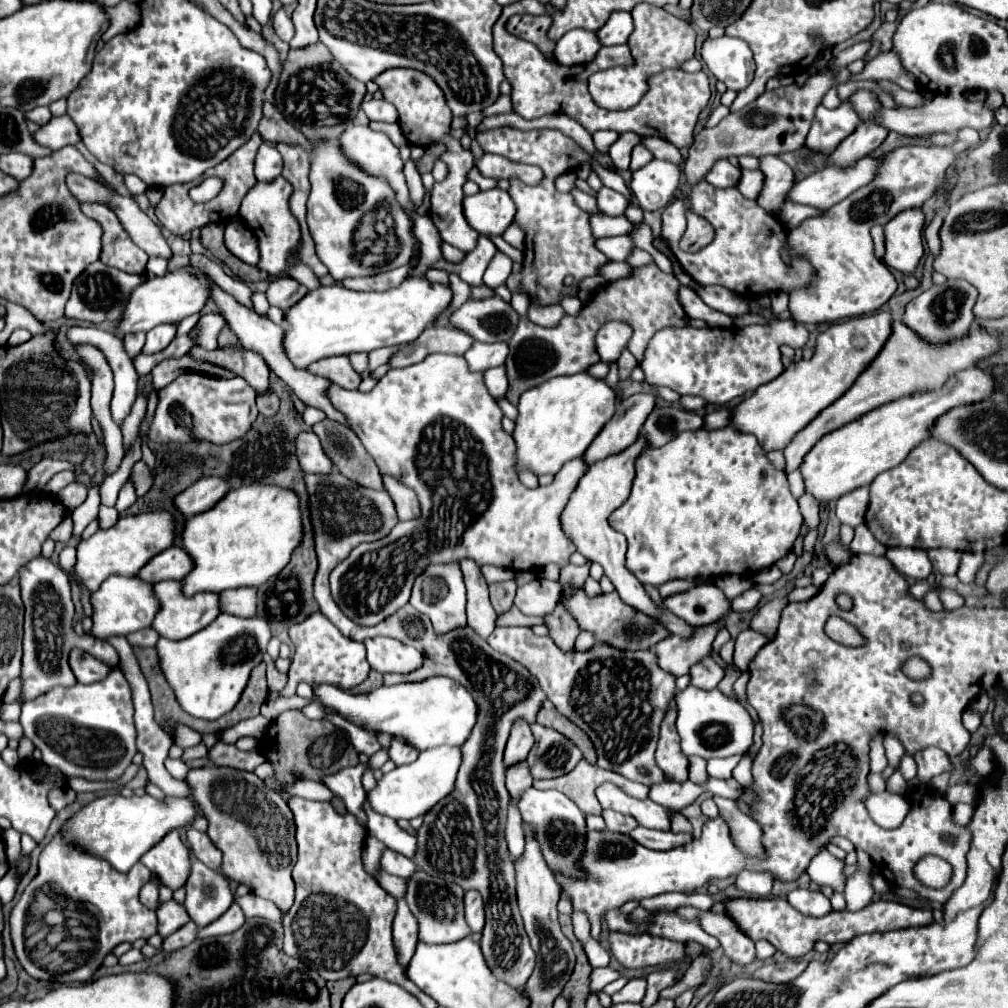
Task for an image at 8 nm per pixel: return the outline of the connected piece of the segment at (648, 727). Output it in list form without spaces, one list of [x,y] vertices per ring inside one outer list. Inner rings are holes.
[[[498,626],[490,636],[488,644],[498,650],[500,654],[510,656],[512,660],[526,666],[540,682],[542,690],[548,694],[548,700],[558,708],[560,714],[564,714],[568,720],[572,720],[576,726],[580,726],[590,740],[594,742],[594,748],[598,752],[598,766],[604,770],[612,770],[622,774],[628,780],[654,786],[660,782],[666,782],[666,774],[658,768],[654,760],[660,722],[668,710],[668,702],[674,698],[674,682],[676,676],[662,670],[658,666],[658,658],[652,650],[618,650],[614,646],[608,646],[604,642],[594,644],[590,650],[560,650],[550,636],[536,636],[532,628],[520,628],[520,626]],[[640,766],[646,766],[648,776],[642,776],[638,772]]]

